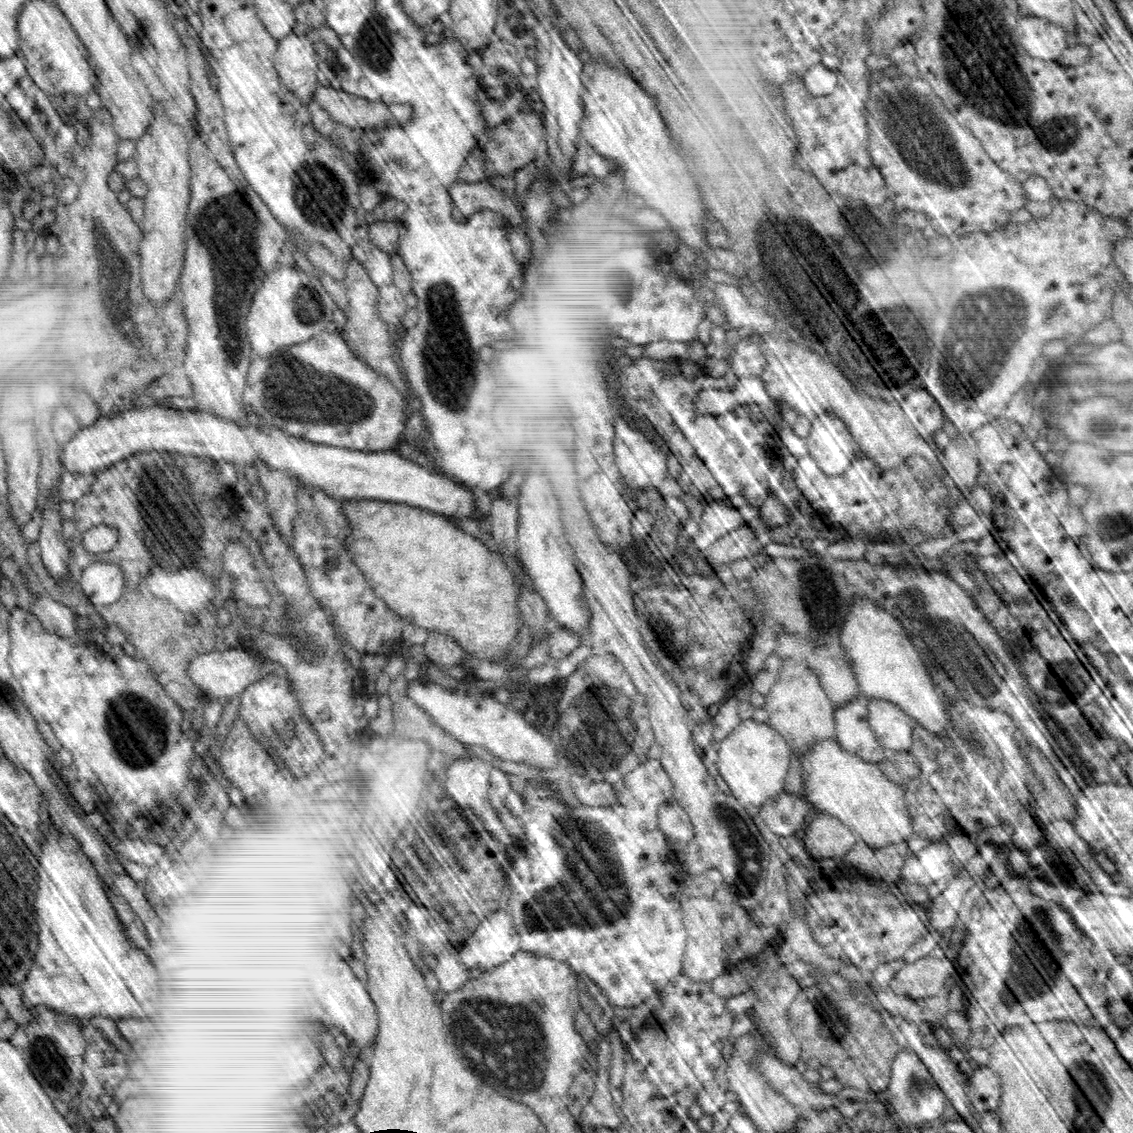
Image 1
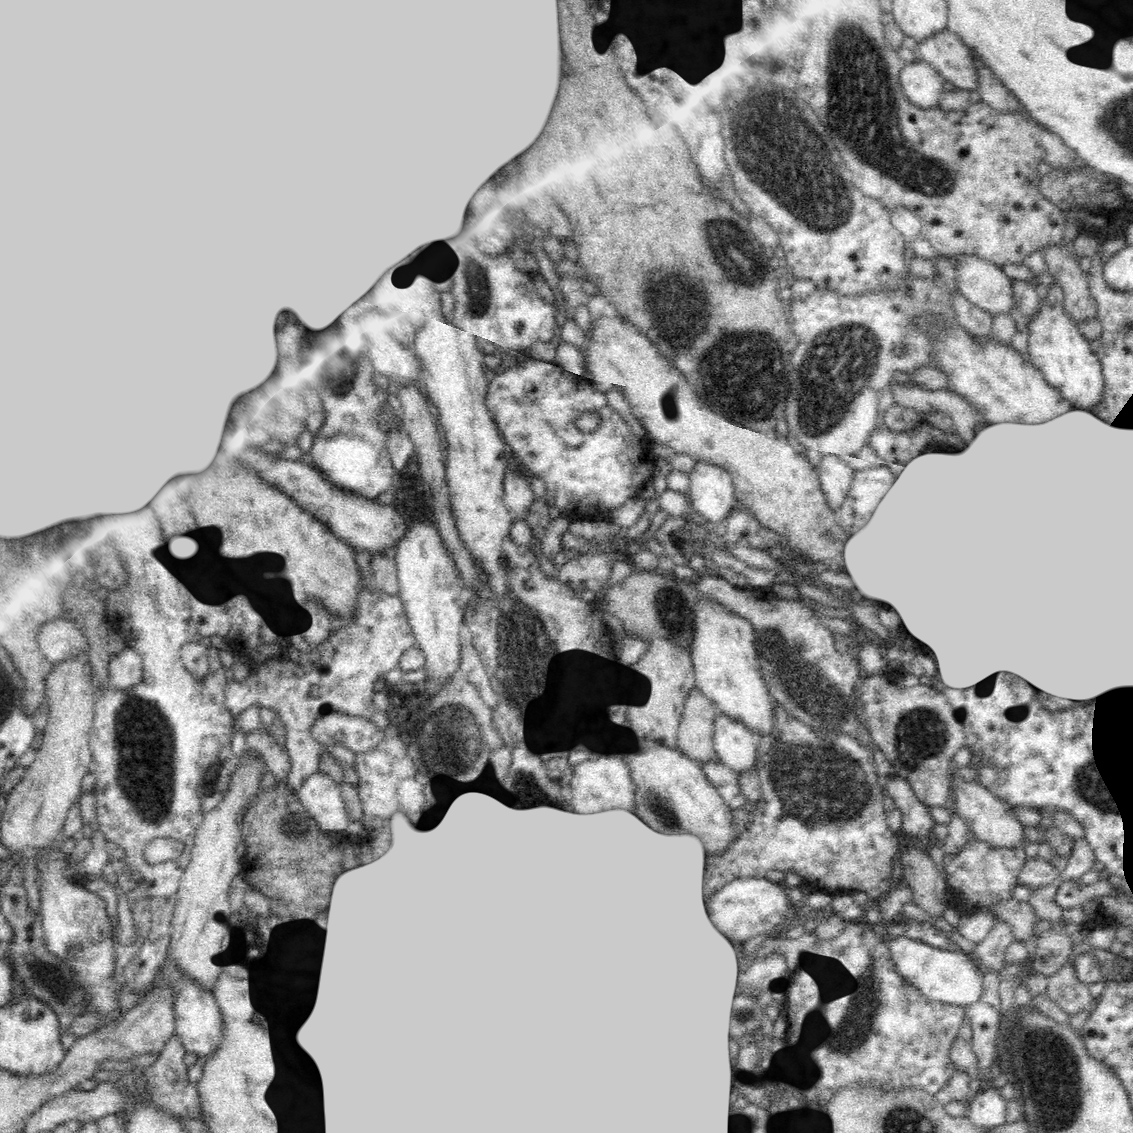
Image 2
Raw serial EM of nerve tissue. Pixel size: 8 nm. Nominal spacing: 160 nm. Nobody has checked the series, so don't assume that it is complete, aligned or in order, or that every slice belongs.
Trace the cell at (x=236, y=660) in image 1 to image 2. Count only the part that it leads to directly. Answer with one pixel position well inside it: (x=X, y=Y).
(x=58, y=639)

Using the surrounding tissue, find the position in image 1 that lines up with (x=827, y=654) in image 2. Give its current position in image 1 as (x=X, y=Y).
(x=965, y=611)

